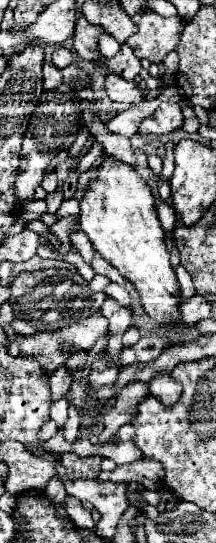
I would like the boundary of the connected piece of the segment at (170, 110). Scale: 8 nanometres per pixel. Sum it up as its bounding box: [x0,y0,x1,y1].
[139,103,183,135]

